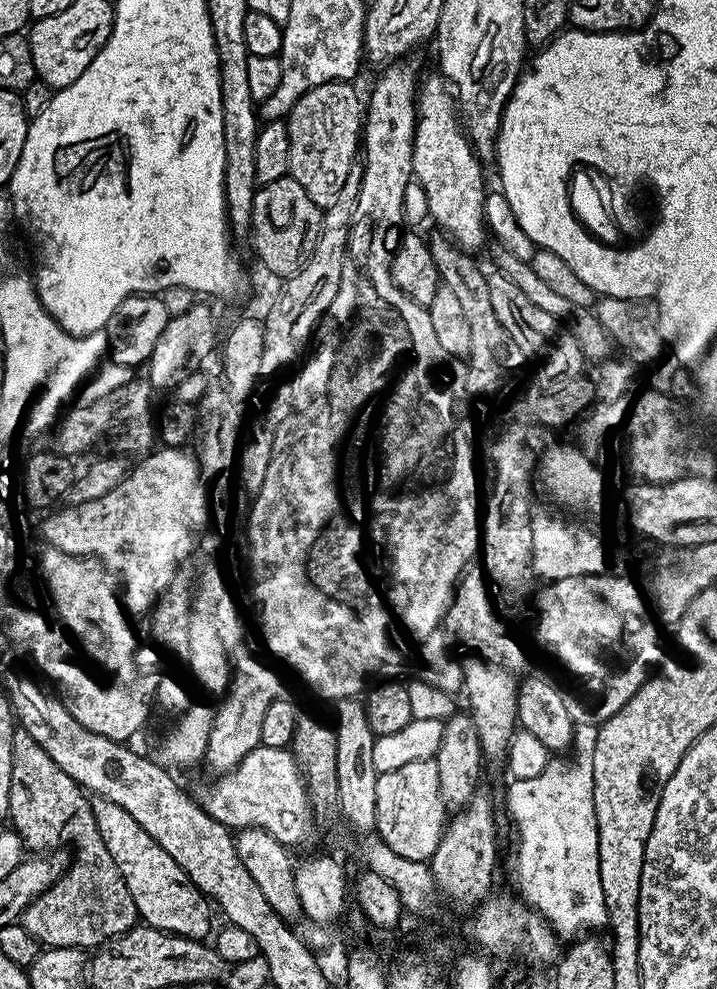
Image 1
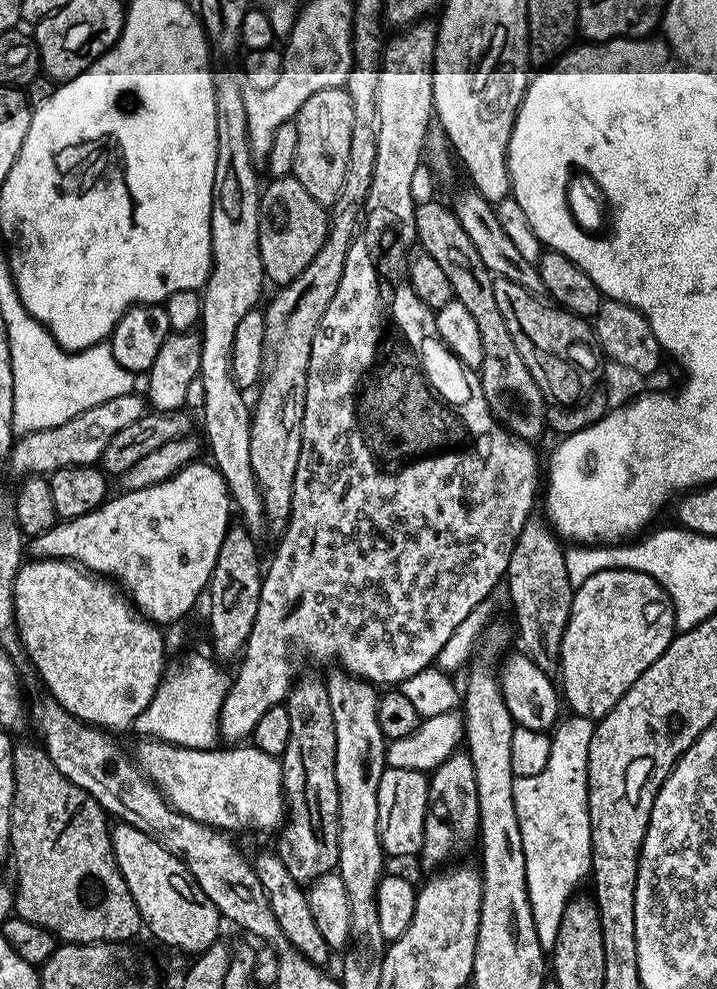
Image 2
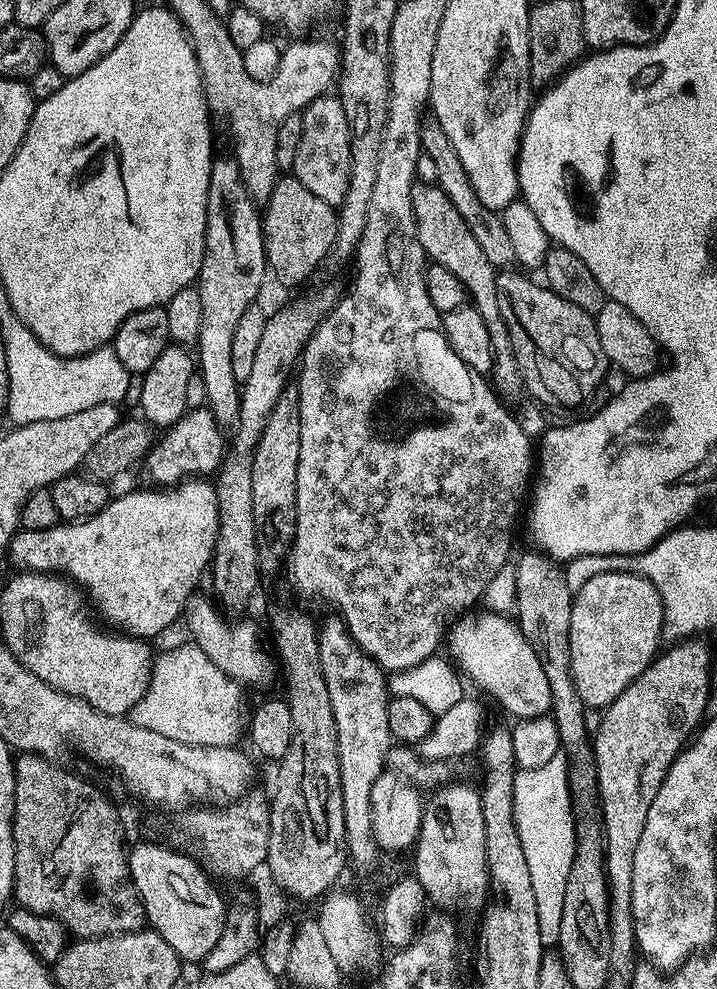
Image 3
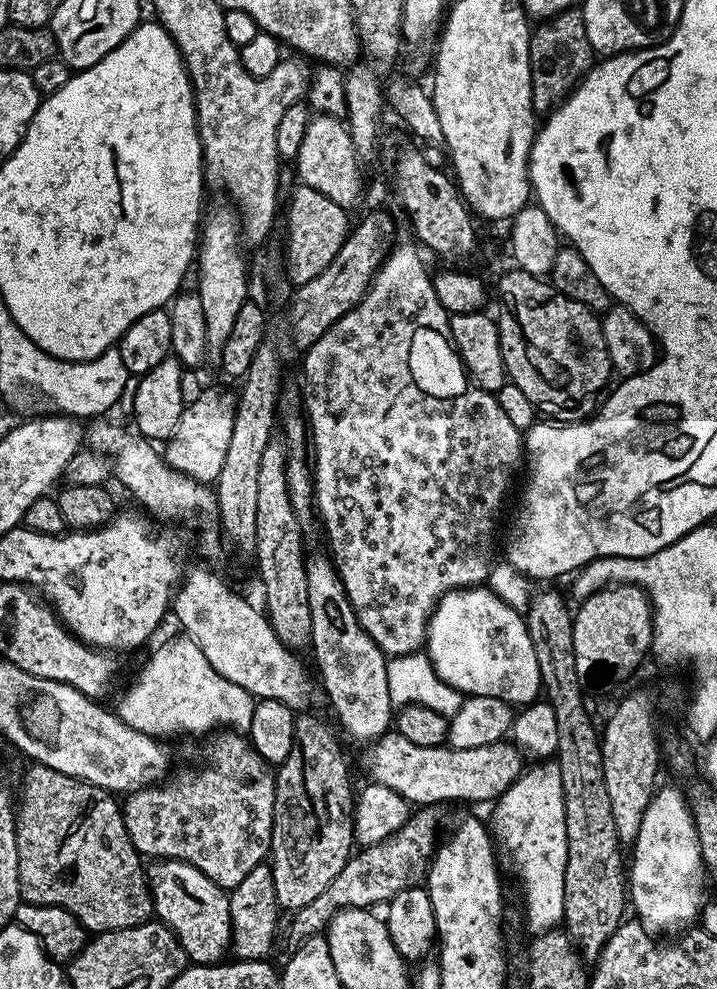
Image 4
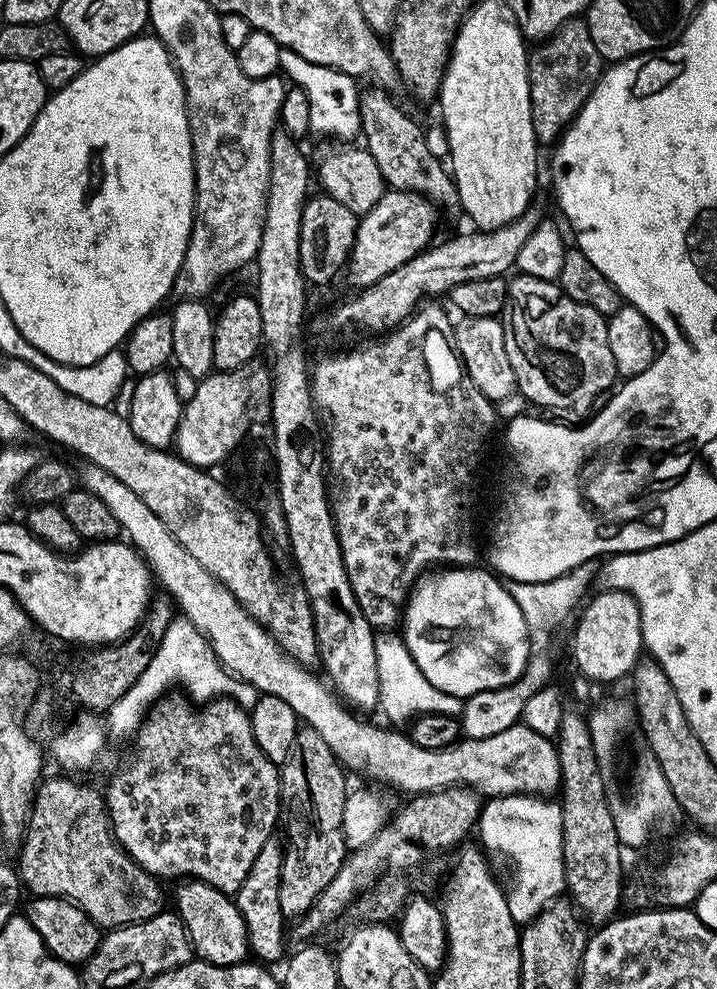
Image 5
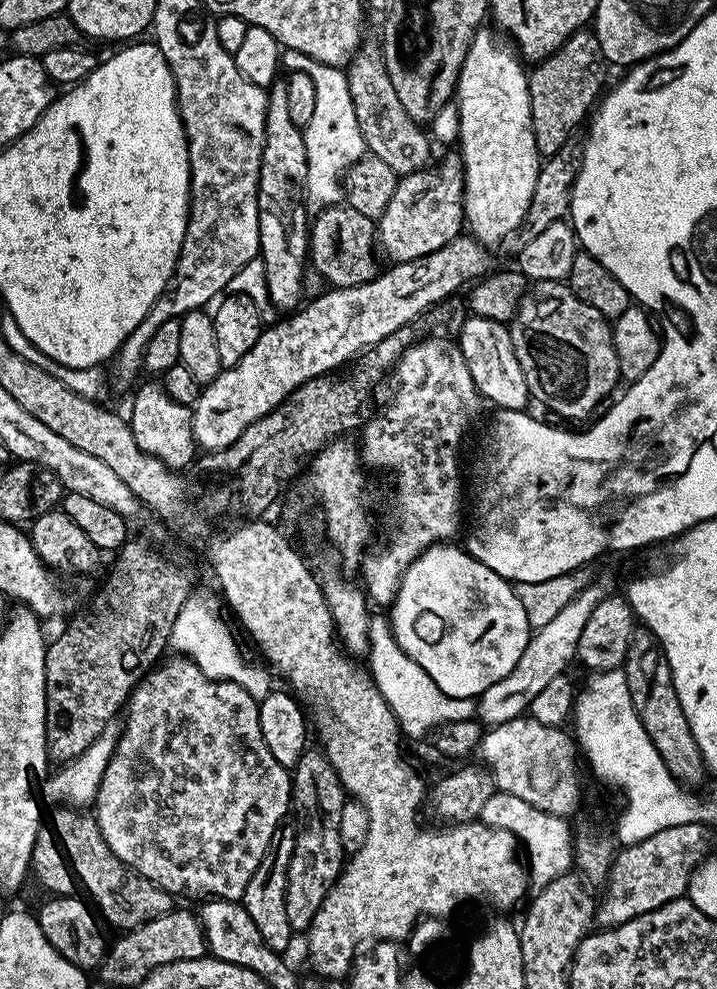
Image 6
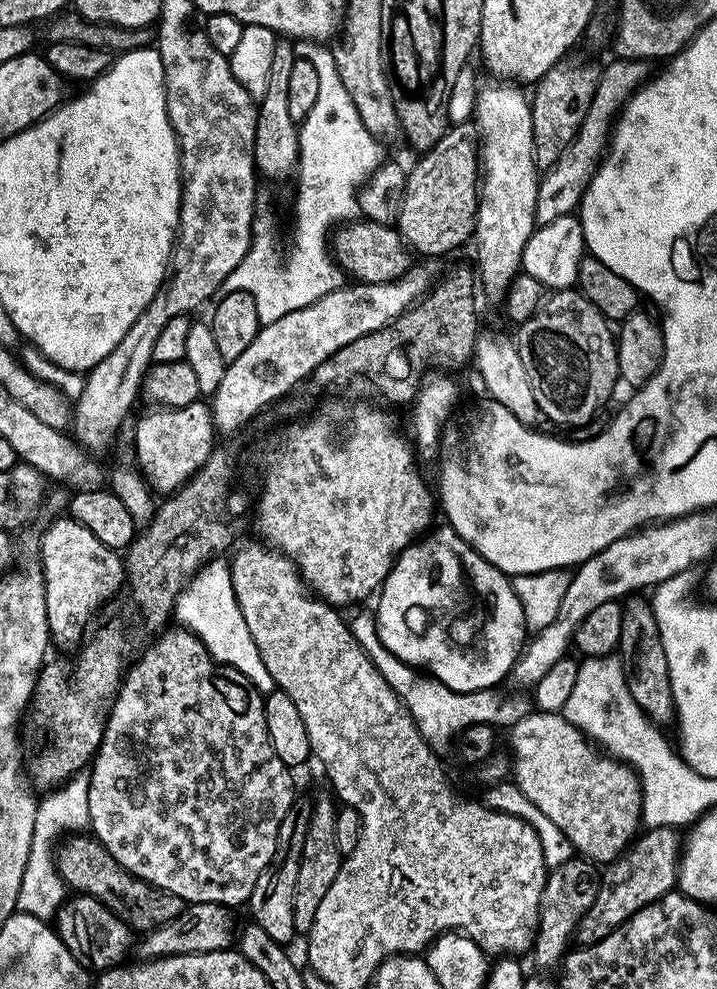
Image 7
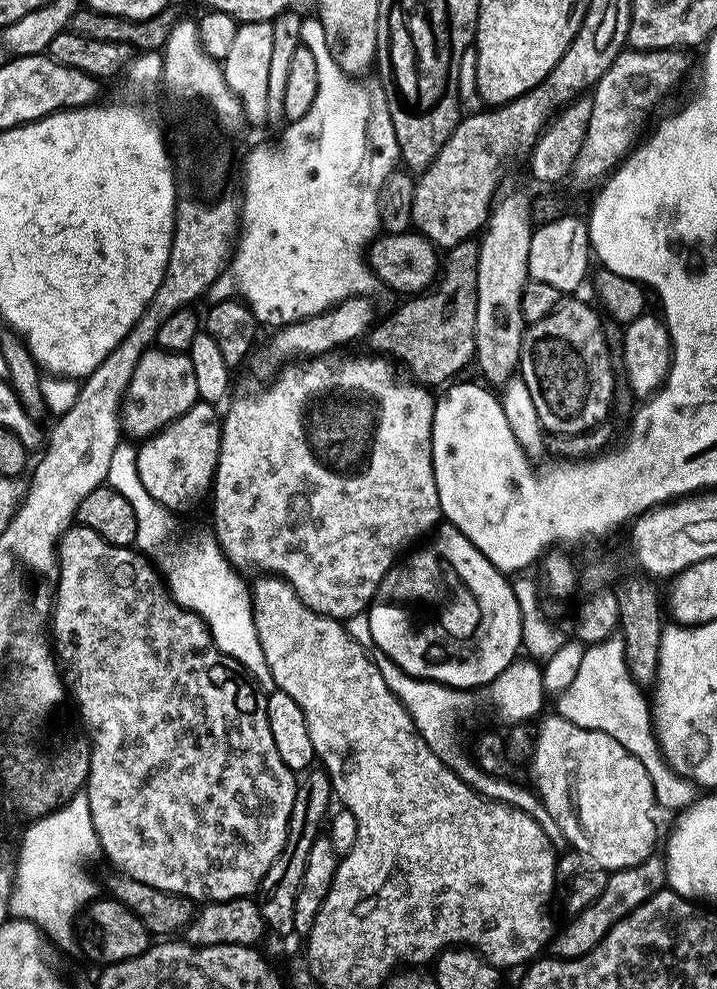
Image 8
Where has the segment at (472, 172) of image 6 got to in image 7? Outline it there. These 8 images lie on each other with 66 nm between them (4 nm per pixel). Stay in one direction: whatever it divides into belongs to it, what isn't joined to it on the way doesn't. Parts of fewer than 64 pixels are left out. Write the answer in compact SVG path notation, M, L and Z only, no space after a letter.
M492 82L489 88L481 87L477 94L476 109L474 115L474 124L478 129L478 136L482 143L478 148L478 155L480 158L480 166L483 169L482 179L480 181L480 204L476 208L476 231L474 233L474 245L476 244L476 260L480 263L478 267L478 280L482 285L482 292L488 296L496 296L496 298L503 297L507 292L512 279L521 271L520 263L522 262L522 250L526 250L526 242L536 231L538 225L536 222L536 199L538 198L538 186L540 185L540 176L534 158L534 146L532 145L532 106L527 95L523 96L521 89L512 82Z

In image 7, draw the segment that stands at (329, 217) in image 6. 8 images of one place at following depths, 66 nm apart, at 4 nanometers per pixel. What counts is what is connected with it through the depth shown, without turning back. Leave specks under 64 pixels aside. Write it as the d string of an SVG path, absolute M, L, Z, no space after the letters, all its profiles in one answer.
M367 218L337 227L330 236L330 251L332 259L339 264L340 271L361 284L394 282L414 266L413 253L400 237L399 231L395 227Z

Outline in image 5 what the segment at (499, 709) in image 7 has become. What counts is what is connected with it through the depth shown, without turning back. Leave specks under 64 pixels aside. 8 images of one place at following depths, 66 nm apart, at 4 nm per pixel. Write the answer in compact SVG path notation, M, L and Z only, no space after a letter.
M397 633L377 635L375 653L378 656L379 707L386 714L389 723L402 726L400 724L409 723L417 716L423 716L426 713L444 713L455 717L463 713L464 700L459 696L448 695L438 690L422 674L408 647Z

